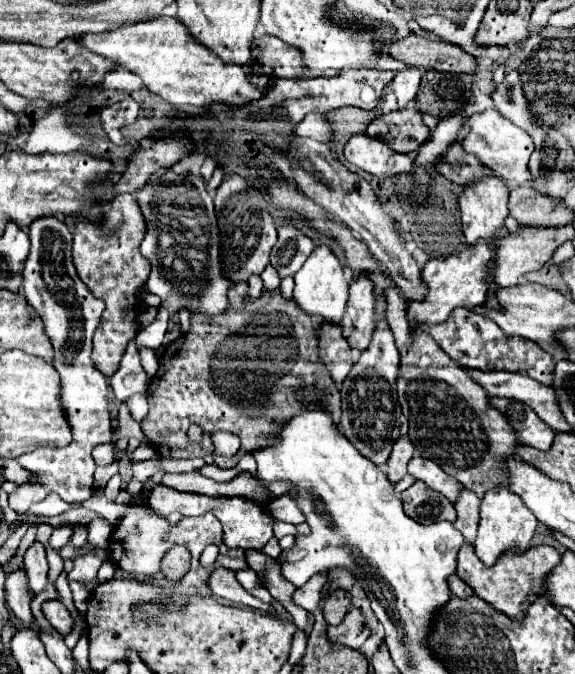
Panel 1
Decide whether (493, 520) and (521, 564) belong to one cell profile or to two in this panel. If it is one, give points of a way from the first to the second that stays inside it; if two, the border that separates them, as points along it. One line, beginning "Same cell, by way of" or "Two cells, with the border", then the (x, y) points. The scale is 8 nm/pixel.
Two cells, with the border (474, 546), (478, 559), (486, 567), (493, 567), (500, 560), (500, 557), (503, 557), (506, 553), (524, 554), (531, 547)

